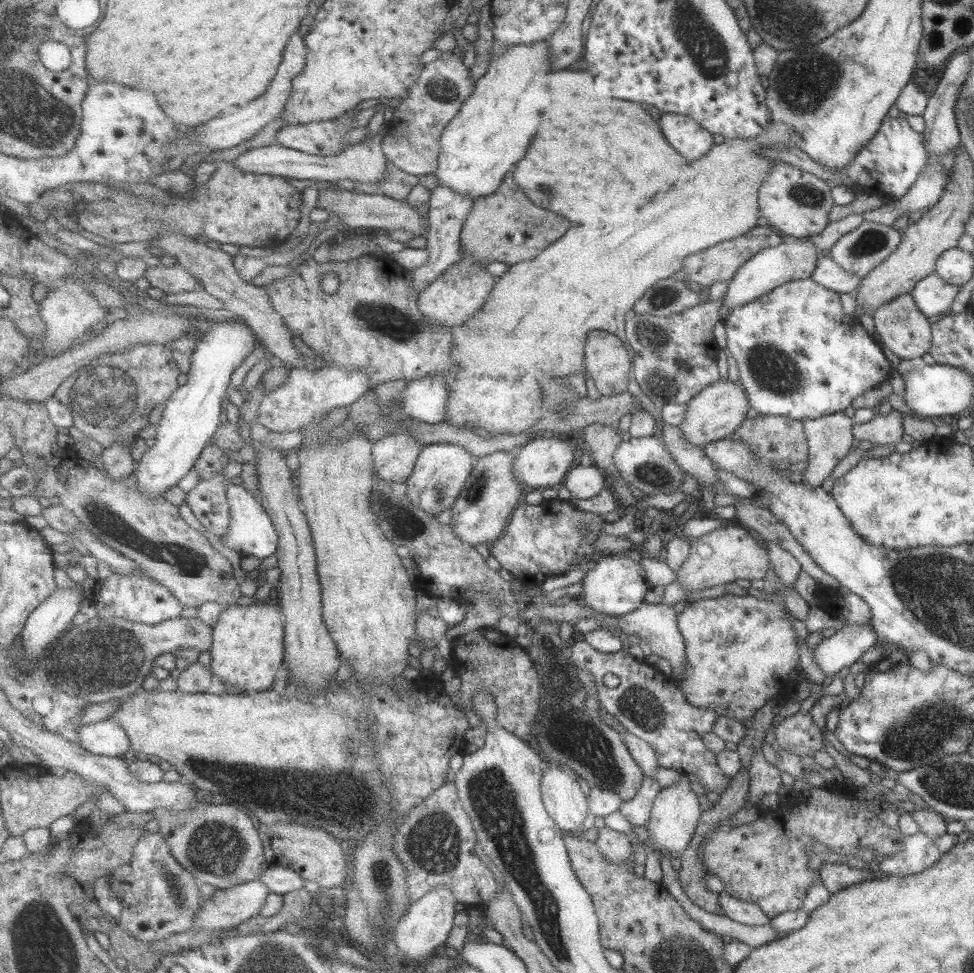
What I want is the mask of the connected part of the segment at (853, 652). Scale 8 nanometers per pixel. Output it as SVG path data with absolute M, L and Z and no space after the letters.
M843 625L813 648L814 661L823 671L825 683L836 672L843 674L855 660L878 640L873 625Z

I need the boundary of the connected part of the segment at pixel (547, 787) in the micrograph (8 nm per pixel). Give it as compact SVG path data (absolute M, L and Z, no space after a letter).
M546 766L541 779L544 804L557 827L565 834L583 831L581 824L587 816L587 800L581 789L580 780L573 772Z

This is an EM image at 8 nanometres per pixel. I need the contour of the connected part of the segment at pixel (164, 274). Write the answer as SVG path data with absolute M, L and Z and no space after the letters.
M178 263L147 267L142 277L151 282L151 288L159 288L169 294L205 290L202 282Z

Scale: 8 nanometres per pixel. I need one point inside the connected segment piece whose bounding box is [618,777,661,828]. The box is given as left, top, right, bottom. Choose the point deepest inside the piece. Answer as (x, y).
(636, 810)

